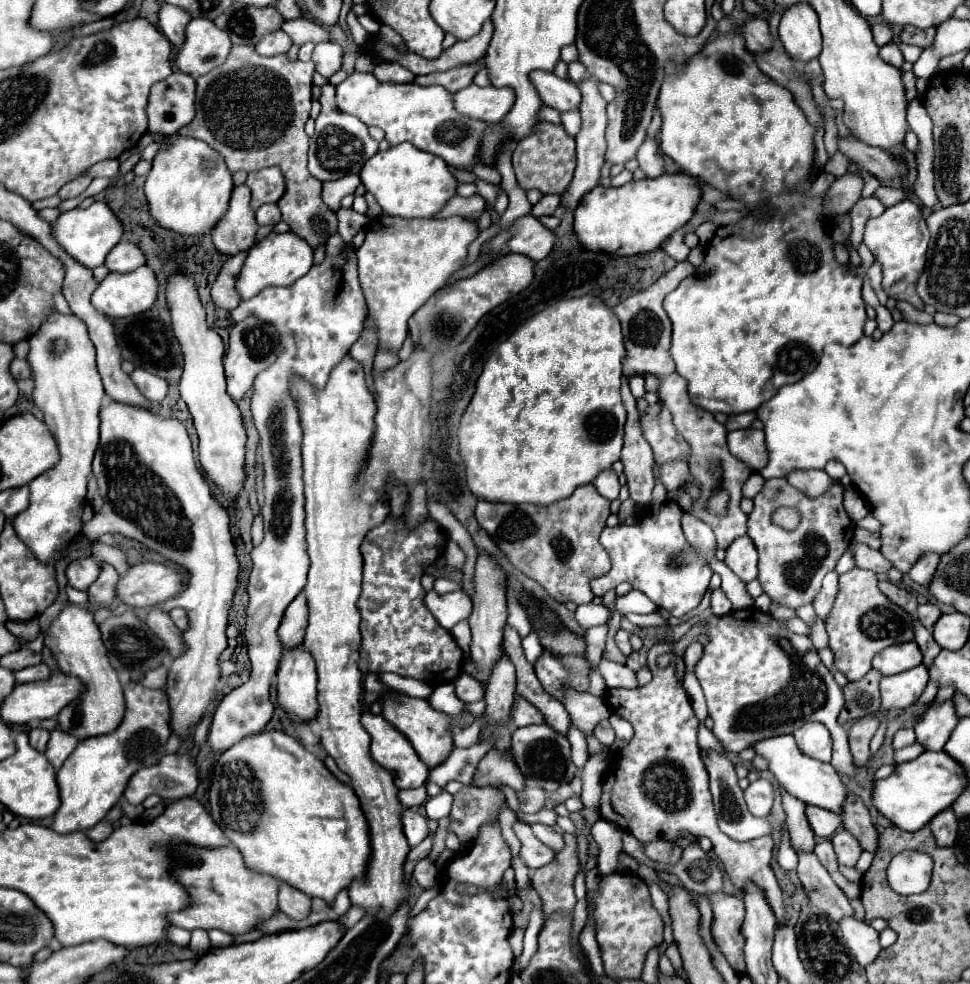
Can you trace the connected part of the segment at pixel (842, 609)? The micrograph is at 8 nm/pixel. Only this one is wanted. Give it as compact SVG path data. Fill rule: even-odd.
M852 568L850 572L840 576L840 590L836 602L826 618L828 646L834 652L834 666L842 672L850 682L860 680L872 668L870 660L876 652L914 640L914 616L904 608L890 602L878 590L878 578L870 570Z

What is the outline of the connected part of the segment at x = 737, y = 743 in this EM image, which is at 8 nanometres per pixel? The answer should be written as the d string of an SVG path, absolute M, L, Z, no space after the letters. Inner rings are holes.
M756 608L736 610L722 618L710 616L704 624L708 642L694 672L706 696L708 716L714 720L712 732L722 746L742 752L768 736L792 734L806 722L822 722L834 740L832 766L840 774L854 776L848 732L836 722L844 704L842 688L820 660L812 640L790 632L780 620Z

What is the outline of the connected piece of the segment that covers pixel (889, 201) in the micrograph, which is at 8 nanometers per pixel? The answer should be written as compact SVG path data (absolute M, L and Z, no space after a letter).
M880 186L880 188L876 190L876 194L874 194L874 196L876 196L876 198L880 198L886 206L898 204L900 200L906 200L906 198L908 198L906 190L902 190L902 188L888 188L888 186Z

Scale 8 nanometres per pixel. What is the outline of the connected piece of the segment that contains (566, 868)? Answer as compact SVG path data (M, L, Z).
M564 834L566 848L556 854L554 862L532 872L532 884L542 898L544 916L554 910L574 910L576 896L572 892L572 882L580 872L578 840L572 834Z

